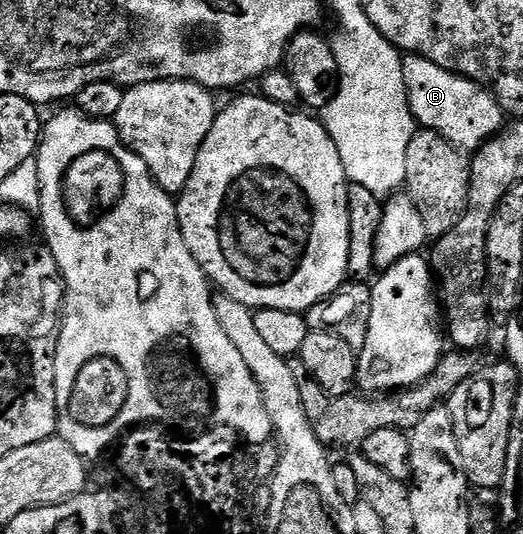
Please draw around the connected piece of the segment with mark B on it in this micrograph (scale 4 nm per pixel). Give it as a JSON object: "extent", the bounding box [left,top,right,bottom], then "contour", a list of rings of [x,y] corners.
{"extent":[402,54,506,153],"contour":[[[405,54],[403,60],[402,77],[406,77],[410,109],[423,130],[438,132],[465,153],[475,152],[500,134],[506,123],[506,112],[492,92],[477,85],[473,79],[455,75],[420,55]]]}

